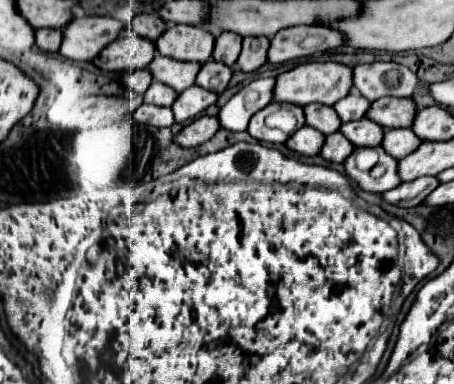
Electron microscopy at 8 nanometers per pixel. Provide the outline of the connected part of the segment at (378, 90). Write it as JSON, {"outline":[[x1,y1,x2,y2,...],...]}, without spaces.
{"outline":[[394,61,358,65,352,71,352,81,354,89,368,101,380,97,410,97,418,85,418,77,408,67]]}

